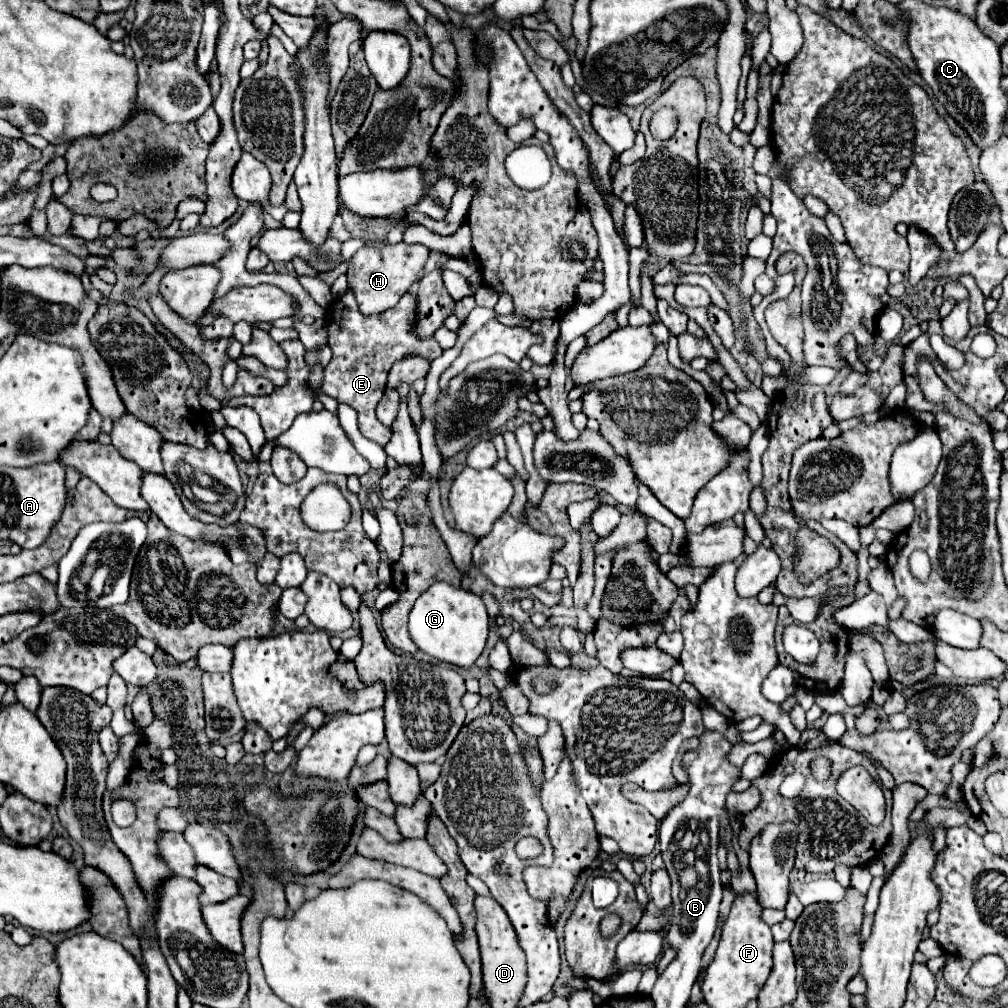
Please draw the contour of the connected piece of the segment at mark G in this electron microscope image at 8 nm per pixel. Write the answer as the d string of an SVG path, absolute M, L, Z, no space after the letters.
M436 582L416 600L410 612L408 630L412 642L428 656L460 668L470 668L486 646L488 612L480 596L464 588L452 588L450 584Z

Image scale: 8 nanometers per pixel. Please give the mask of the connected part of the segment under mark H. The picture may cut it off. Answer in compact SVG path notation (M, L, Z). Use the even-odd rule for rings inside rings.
M398 242L384 248L360 248L348 262L348 282L356 294L362 314L378 314L386 308L398 304L398 300L408 292L412 282L418 278L418 272L424 268L430 256L430 248L424 244L406 244Z

